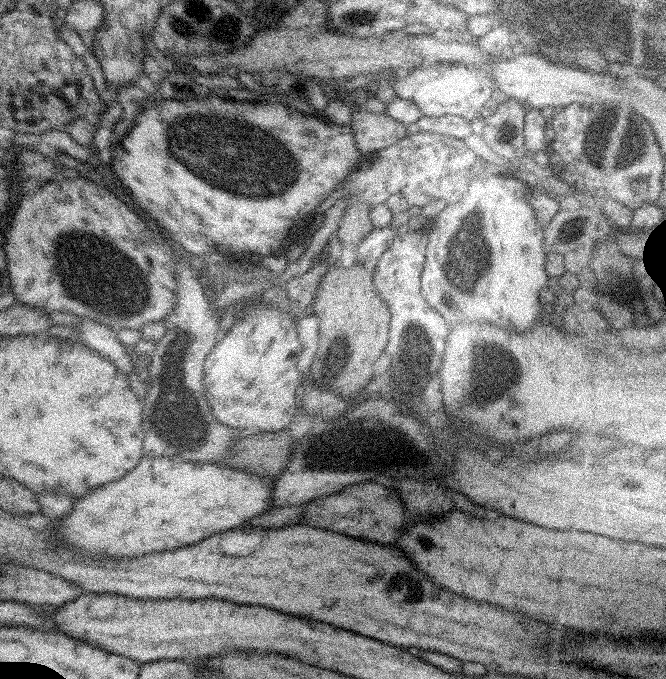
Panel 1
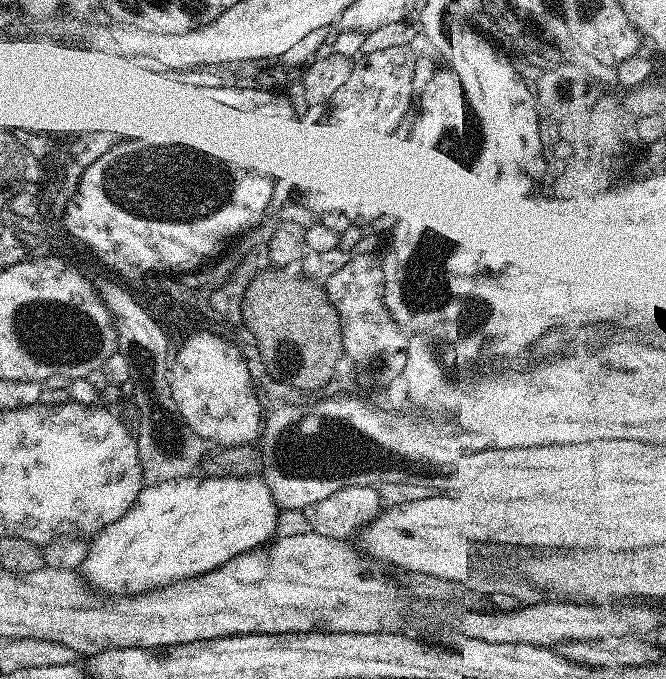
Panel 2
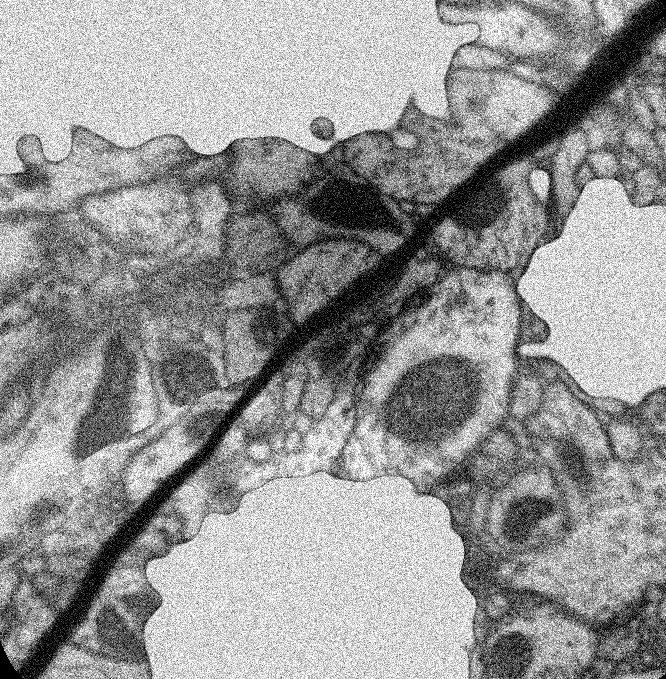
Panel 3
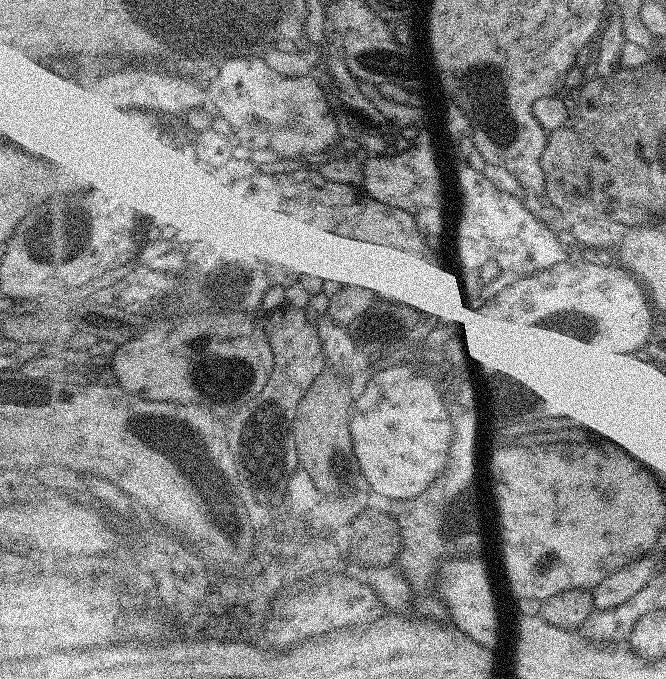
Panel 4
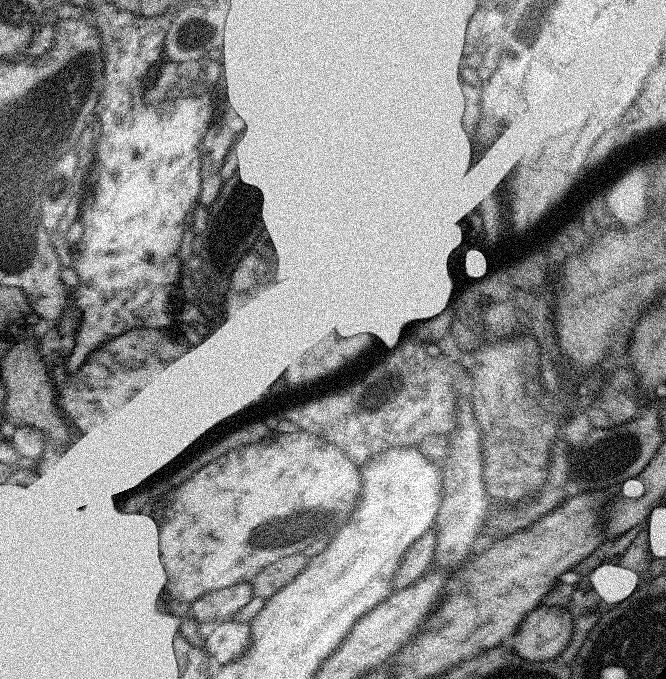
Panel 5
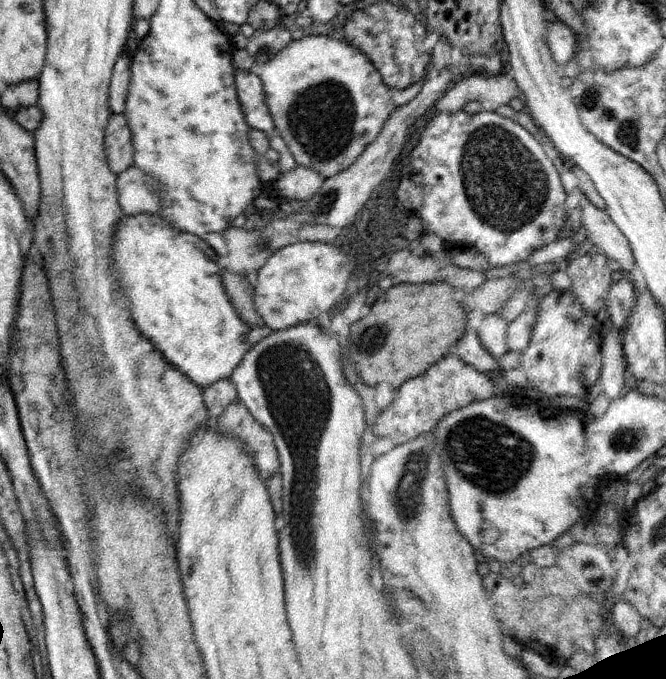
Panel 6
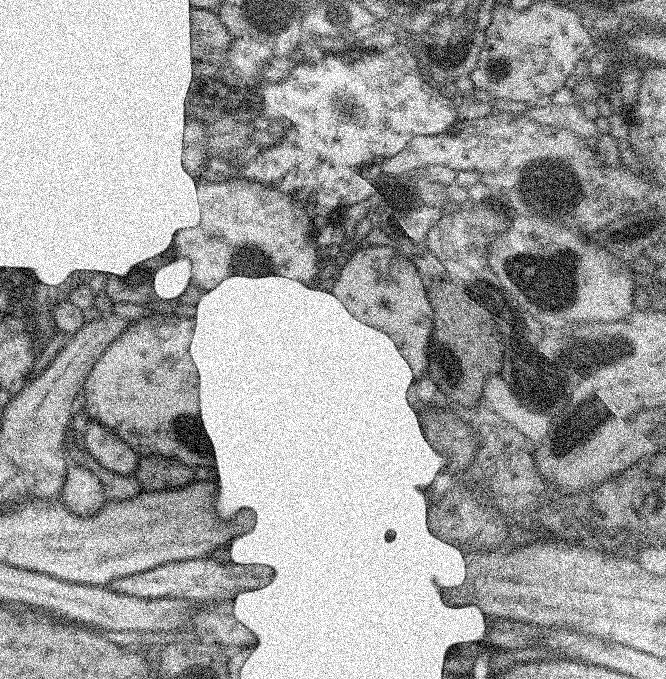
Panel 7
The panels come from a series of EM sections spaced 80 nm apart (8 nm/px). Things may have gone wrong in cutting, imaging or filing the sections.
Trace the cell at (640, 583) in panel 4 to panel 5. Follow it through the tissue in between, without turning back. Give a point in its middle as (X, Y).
(223, 604)

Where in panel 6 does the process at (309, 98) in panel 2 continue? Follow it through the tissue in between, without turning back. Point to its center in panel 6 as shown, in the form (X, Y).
(590, 278)

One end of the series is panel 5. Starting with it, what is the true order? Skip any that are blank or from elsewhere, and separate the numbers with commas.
5, 7, 4, 3, 1, 2, 6

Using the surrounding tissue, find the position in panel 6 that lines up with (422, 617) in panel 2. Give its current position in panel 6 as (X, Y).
(137, 554)

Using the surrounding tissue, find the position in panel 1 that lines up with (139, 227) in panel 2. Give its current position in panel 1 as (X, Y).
(208, 197)

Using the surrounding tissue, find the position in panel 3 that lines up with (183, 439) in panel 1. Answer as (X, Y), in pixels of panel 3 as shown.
(337, 198)

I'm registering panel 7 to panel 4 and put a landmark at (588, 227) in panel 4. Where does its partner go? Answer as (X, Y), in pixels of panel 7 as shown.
(224, 135)

